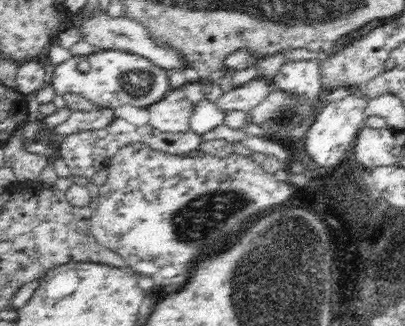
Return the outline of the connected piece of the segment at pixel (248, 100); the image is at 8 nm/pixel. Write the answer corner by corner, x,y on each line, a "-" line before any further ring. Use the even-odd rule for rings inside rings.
255,77
243,86
237,86
233,91
221,95
216,101
219,111
248,111
255,107
272,88
272,81

